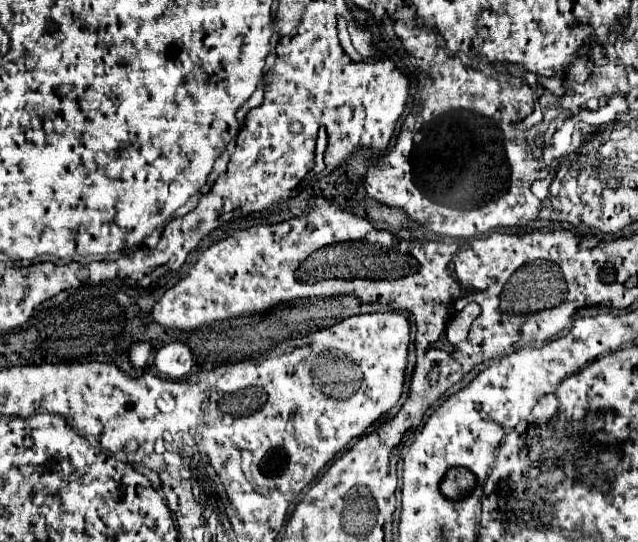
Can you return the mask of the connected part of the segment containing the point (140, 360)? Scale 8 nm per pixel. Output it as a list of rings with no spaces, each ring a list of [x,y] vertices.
[[[134,342],[128,346],[128,356],[134,368],[144,368],[148,364],[148,358],[152,354],[152,344],[150,342]]]

